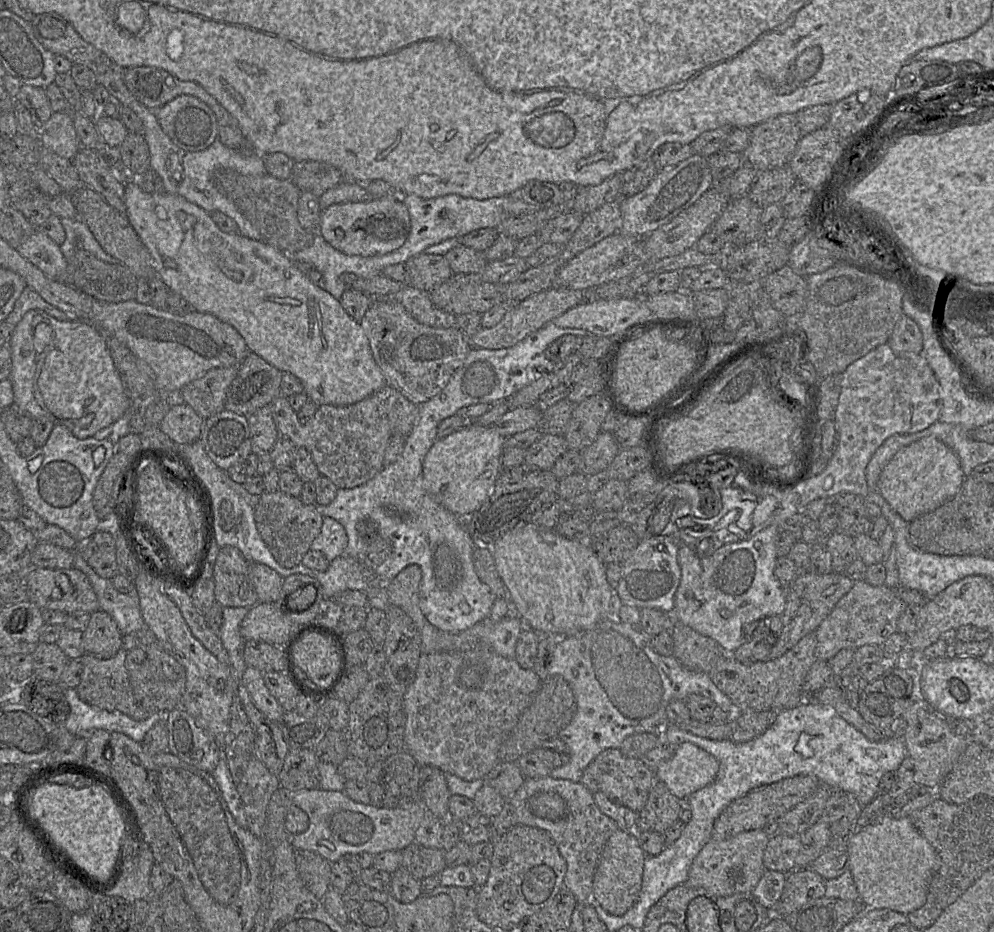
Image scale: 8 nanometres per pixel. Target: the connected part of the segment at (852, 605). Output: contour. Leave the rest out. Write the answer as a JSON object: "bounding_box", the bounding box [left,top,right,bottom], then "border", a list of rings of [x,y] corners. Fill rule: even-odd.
{"bounding_box":[815,581,905,661],"border":[[[865,581],[854,582],[851,590],[844,595],[816,629],[815,657],[829,661],[843,649],[856,650],[865,645],[882,646],[897,631],[897,622],[905,604],[887,586],[872,586]]]}

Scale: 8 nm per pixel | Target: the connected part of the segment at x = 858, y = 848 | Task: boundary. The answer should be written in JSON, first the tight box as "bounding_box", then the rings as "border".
{"bounding_box":[846,816,937,915],"border":[[[882,816],[877,822],[854,835],[848,842],[846,852],[849,858],[849,871],[853,876],[859,900],[865,908],[890,909],[908,915],[926,903],[930,881],[937,869],[937,852],[914,826],[910,816]]]}

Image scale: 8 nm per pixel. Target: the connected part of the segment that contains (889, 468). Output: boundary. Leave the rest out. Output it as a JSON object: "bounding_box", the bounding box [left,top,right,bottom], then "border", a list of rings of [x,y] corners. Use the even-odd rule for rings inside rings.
{"bounding_box":[877,436,964,521],"border":[[[934,436],[923,437],[901,448],[883,468],[877,491],[905,521],[930,513],[952,499],[964,482],[960,461],[954,451]]]}

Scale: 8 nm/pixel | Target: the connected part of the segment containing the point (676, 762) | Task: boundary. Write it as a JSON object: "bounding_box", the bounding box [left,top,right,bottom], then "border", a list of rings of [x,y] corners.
{"bounding_box":[655,742,717,799],"border":[[[685,742],[677,746],[674,755],[655,771],[656,781],[664,783],[678,798],[686,799],[693,792],[712,783],[717,775],[717,759]]]}

